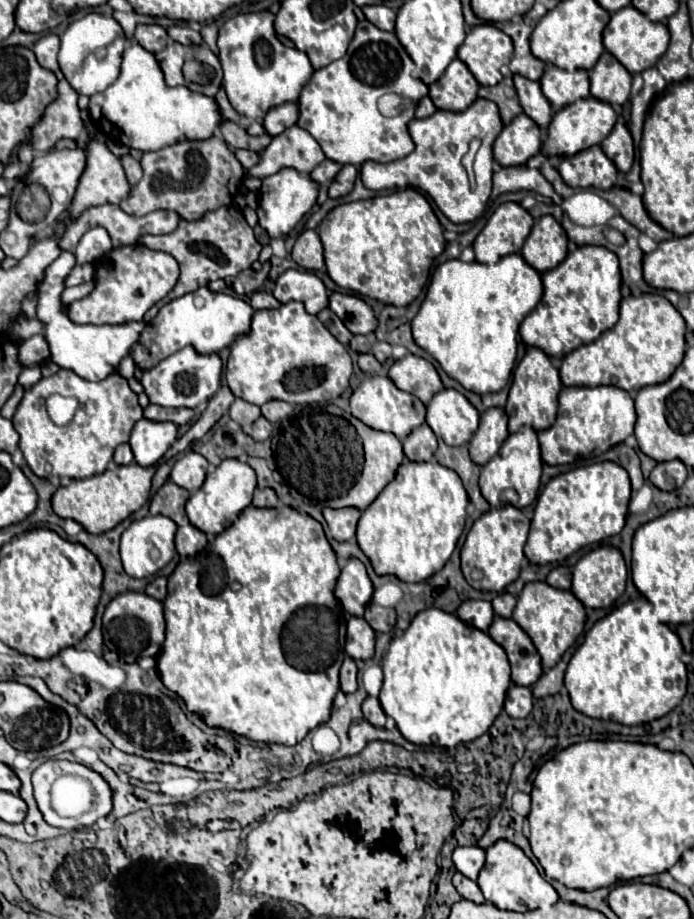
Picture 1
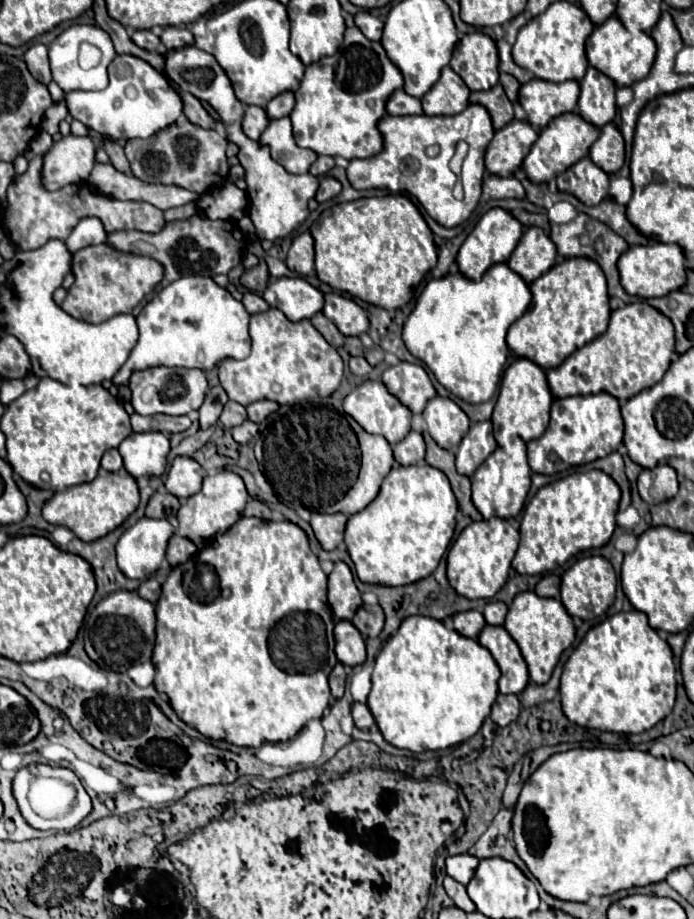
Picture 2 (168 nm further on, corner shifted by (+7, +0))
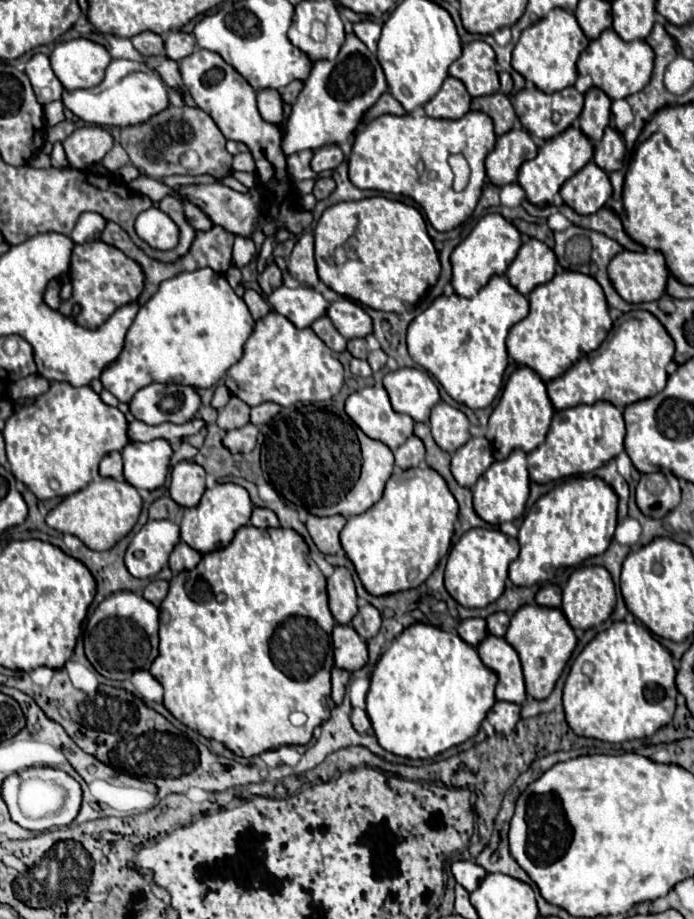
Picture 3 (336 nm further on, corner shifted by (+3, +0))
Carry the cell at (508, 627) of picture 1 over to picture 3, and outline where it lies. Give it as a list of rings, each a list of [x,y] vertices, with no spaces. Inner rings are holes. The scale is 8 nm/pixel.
[[[487,634],[477,646],[477,652],[481,660],[499,676],[495,690],[497,700],[511,700],[521,704],[527,698],[527,690],[517,650],[505,638]]]

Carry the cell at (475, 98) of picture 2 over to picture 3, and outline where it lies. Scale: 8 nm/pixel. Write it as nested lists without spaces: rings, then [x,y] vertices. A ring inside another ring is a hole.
[[[495,92],[495,94],[489,94],[489,96],[473,98],[471,110],[481,110],[487,116],[491,116],[497,136],[501,136],[503,132],[509,132],[513,128],[515,118],[517,118],[509,98],[503,92]]]

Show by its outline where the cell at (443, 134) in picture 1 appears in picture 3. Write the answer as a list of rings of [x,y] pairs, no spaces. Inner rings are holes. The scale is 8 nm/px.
[[[467,112],[459,120],[437,120],[429,116],[393,116],[393,114],[383,114],[369,124],[365,124],[353,142],[353,150],[349,156],[349,178],[351,182],[361,188],[361,190],[379,190],[379,192],[391,192],[391,194],[403,194],[413,198],[423,210],[431,226],[439,232],[447,232],[463,224],[469,214],[475,210],[481,190],[485,184],[485,156],[489,150],[495,146],[495,132],[493,132],[493,120],[485,112]],[[451,154],[463,154],[469,162],[471,168],[471,180],[467,184],[467,190],[455,192],[453,190],[453,172],[451,166],[447,164],[447,158]]]

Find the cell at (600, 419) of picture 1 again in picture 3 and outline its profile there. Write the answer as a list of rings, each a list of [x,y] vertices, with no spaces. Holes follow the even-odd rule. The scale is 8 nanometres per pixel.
[[[595,402],[595,404],[579,404],[573,408],[565,408],[555,412],[551,430],[545,442],[527,454],[529,458],[529,476],[539,484],[547,484],[553,480],[561,480],[575,474],[587,474],[607,464],[619,452],[623,452],[625,438],[625,422],[623,414],[611,402]]]

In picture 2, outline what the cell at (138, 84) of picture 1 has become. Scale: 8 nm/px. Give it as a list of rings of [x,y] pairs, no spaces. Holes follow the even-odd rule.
[[[115,56],[109,64],[109,86],[99,92],[67,92],[65,104],[69,114],[83,122],[87,128],[111,136],[111,138],[149,138],[155,132],[173,124],[179,116],[183,116],[181,96],[169,86],[167,78],[159,74],[145,60],[135,56]]]

